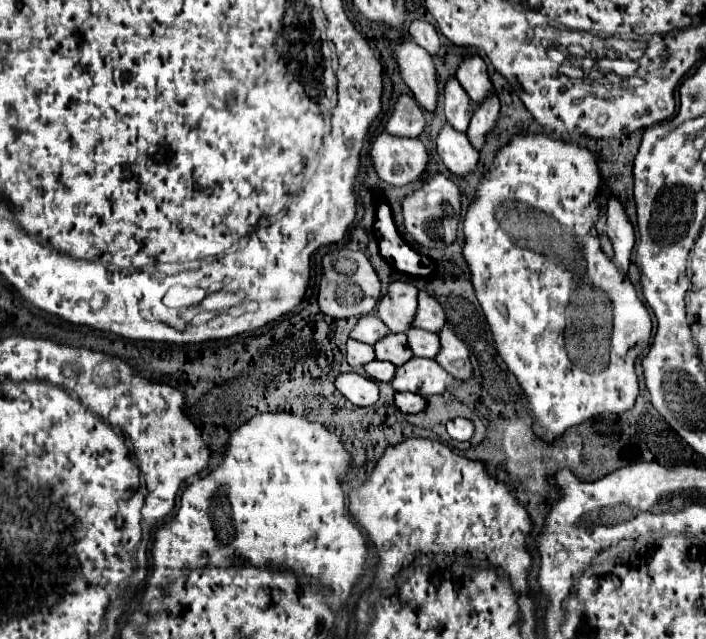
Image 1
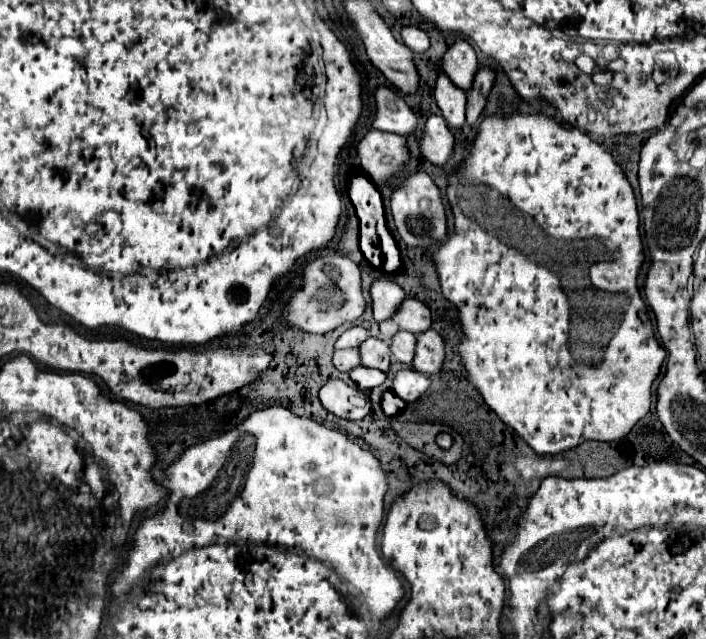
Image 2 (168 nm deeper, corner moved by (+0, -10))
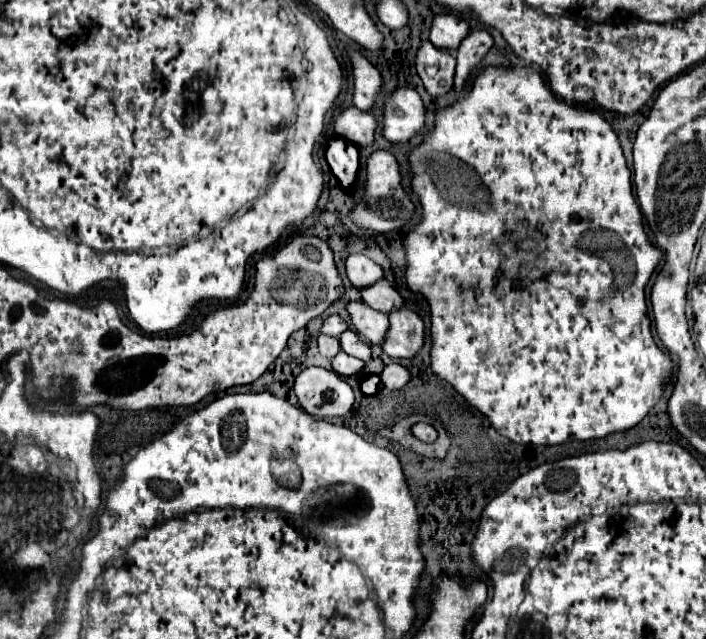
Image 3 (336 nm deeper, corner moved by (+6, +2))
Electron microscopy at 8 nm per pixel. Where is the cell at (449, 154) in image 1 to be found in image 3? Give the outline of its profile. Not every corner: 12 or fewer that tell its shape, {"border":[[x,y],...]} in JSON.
{"border":[[397,88],[383,108],[381,134],[411,140],[425,106],[411,88]]}

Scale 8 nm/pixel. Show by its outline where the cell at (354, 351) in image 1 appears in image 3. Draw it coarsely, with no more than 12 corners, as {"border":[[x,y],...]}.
{"border":[[317,336],[319,354],[329,358],[341,350],[337,338]]}

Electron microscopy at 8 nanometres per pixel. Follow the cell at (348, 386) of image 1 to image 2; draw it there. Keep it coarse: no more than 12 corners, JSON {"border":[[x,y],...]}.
{"border":[[341,380],[319,390],[323,408],[347,420],[371,412],[369,394]]}

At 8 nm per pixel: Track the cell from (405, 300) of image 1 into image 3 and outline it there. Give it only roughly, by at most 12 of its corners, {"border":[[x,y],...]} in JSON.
{"border":[[363,254],[345,260],[347,278],[365,288],[383,278],[381,266]]}

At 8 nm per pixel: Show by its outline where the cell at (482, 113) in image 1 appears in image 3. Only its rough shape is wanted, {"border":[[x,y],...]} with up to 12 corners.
{"border":[[471,30],[457,48],[455,90],[493,46],[487,30]]}

